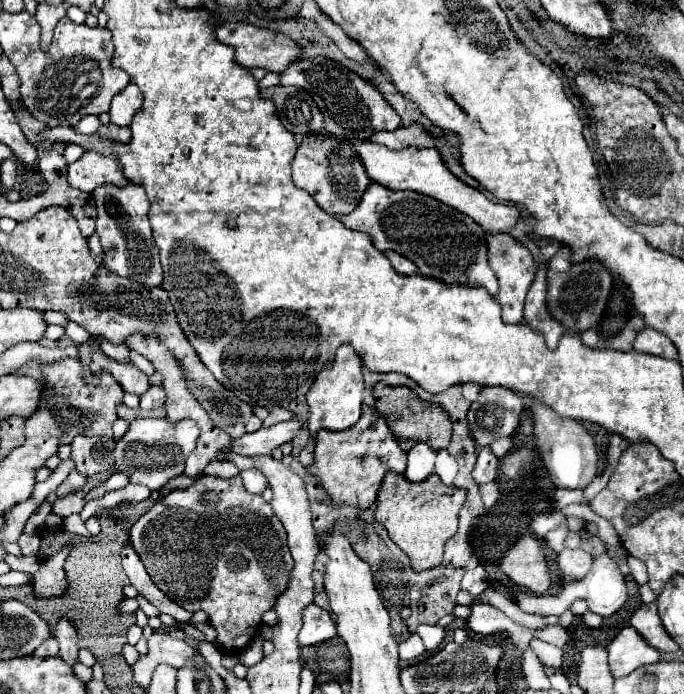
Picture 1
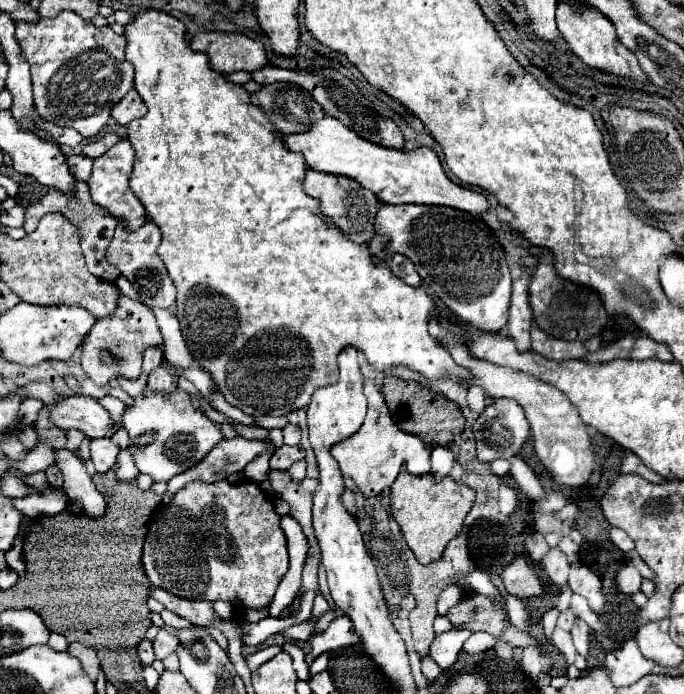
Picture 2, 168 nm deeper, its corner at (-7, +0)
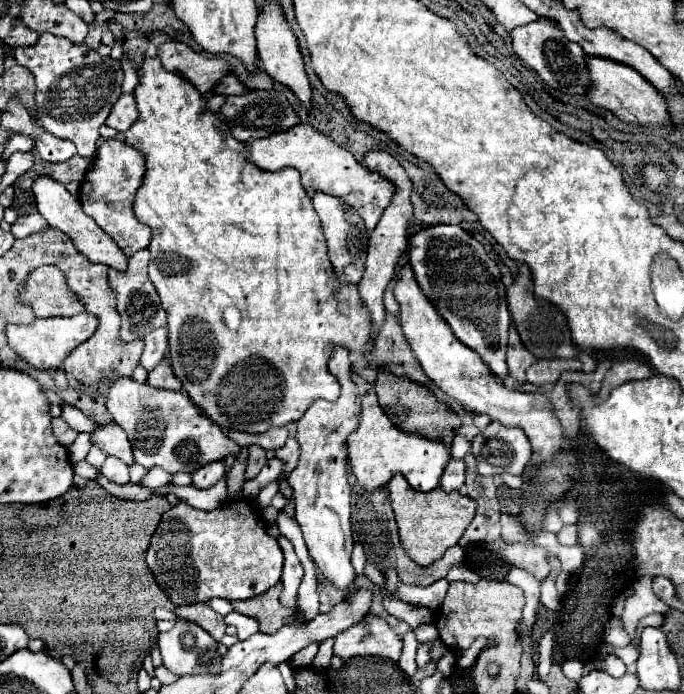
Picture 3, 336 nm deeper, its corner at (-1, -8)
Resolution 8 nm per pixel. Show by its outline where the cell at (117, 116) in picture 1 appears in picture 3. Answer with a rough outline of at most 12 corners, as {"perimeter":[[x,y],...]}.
{"perimeter":[[133,94],[117,100],[105,124],[127,132],[137,120]]}

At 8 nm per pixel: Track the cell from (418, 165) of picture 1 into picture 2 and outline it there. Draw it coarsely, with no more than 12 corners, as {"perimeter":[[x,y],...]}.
{"perimeter":[[333,116],[283,136],[309,168],[345,176],[383,204],[481,214],[431,148],[391,150]]}

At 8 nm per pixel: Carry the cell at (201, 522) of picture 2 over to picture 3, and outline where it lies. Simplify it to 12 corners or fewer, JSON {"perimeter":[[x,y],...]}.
{"perimeter":[[179,500],[145,552],[175,606],[275,586],[283,552],[249,500]]}

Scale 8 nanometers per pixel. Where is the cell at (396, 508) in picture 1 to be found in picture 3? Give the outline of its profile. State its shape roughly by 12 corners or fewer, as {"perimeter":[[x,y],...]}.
{"perimeter":[[387,490],[401,546],[419,566],[455,546],[475,516],[457,490]]}

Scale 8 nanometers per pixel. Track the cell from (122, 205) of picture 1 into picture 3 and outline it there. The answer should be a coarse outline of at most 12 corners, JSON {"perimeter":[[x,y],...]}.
{"perimeter":[[149,250],[129,258],[127,272],[109,268],[131,342],[167,324],[167,312],[147,278]]}

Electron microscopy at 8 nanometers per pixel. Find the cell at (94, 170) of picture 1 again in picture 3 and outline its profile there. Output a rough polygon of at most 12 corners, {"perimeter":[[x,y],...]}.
{"perimeter":[[103,140],[79,190],[83,212],[127,256],[151,228],[131,208],[145,156]]}

